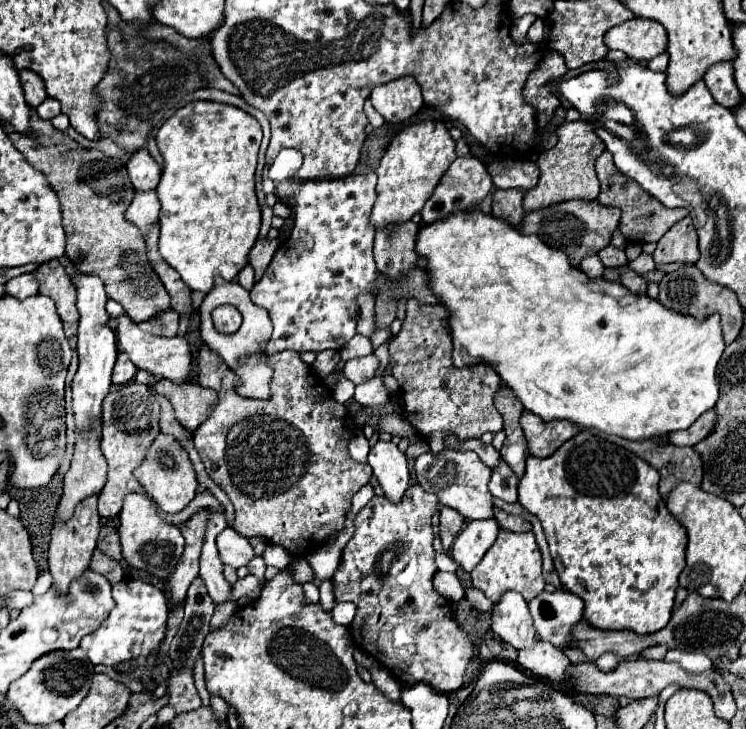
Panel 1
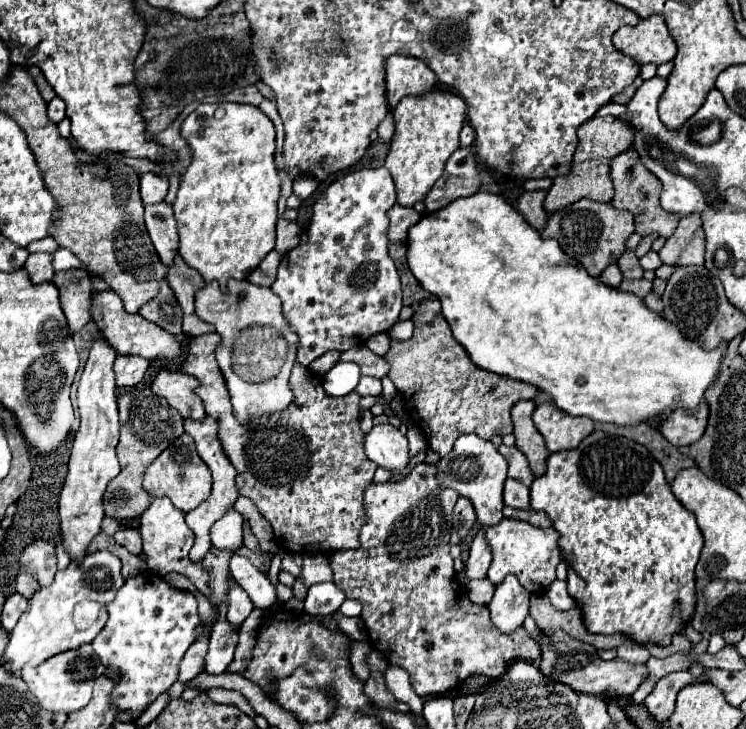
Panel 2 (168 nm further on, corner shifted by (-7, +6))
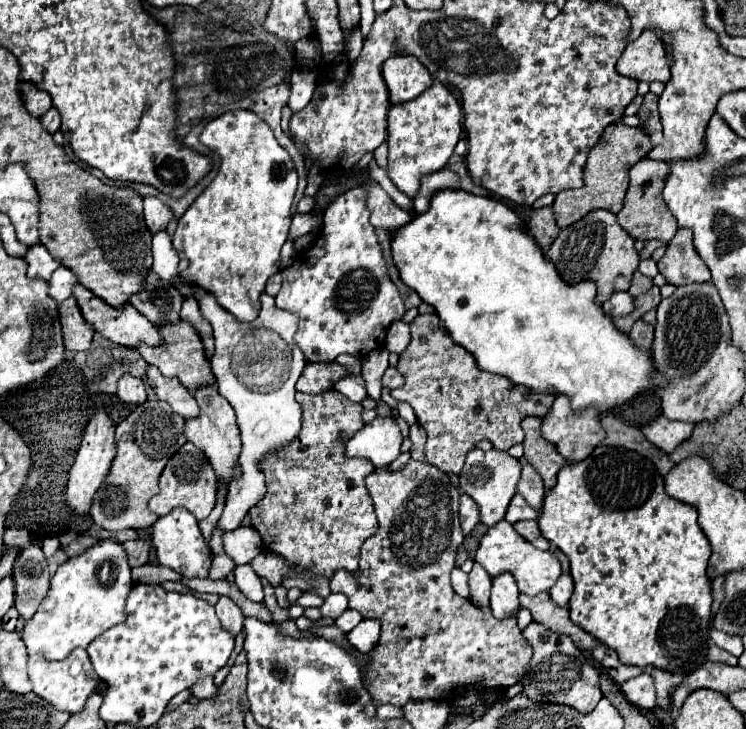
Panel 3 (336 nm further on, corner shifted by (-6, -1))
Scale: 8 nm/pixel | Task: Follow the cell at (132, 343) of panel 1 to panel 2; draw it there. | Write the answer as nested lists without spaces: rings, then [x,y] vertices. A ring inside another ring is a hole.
[[[112,291],[94,293],[90,313],[92,313],[92,319],[96,321],[98,329],[104,333],[106,341],[120,355],[138,355],[138,357],[154,361],[154,359],[172,359],[172,357],[178,357],[182,353],[182,347],[180,347],[180,343],[178,343],[178,339],[174,335],[170,335],[168,331],[160,329],[156,323],[146,321],[140,315],[126,313],[120,297],[116,293],[112,293]]]

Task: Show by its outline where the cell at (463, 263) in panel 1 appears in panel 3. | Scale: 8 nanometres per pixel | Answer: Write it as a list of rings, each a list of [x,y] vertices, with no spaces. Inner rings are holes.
[[[439,190],[433,194],[431,198],[431,206],[425,214],[417,214],[411,222],[407,222],[407,226],[401,226],[397,230],[391,232],[391,252],[393,252],[393,262],[399,270],[401,280],[415,290],[423,302],[433,304],[437,310],[437,316],[443,320],[443,326],[447,330],[447,334],[451,336],[451,340],[459,346],[463,346],[465,350],[469,350],[479,368],[485,372],[493,372],[493,374],[501,374],[507,376],[509,380],[513,380],[515,384],[523,384],[535,392],[555,392],[555,394],[565,394],[571,398],[571,406],[573,410],[579,408],[587,408],[593,406],[597,408],[601,414],[609,408],[615,408],[631,398],[635,398],[639,392],[647,390],[647,388],[655,388],[657,384],[663,382],[663,376],[655,370],[653,362],[651,362],[651,354],[635,348],[635,344],[631,342],[629,336],[625,336],[623,332],[619,332],[611,318],[607,318],[607,314],[603,314],[601,306],[595,304],[595,284],[593,282],[579,282],[575,286],[565,284],[563,280],[559,280],[557,270],[553,268],[553,264],[549,260],[545,260],[541,248],[535,244],[533,236],[529,234],[529,230],[521,224],[519,216],[505,206],[499,200],[493,198],[485,198],[485,196],[475,196],[471,192],[465,190]]]

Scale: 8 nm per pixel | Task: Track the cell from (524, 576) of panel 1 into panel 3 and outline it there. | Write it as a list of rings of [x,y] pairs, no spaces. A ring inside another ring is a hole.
[[[501,520],[499,524],[495,524],[487,530],[487,534],[483,536],[483,540],[477,548],[475,562],[481,564],[489,572],[489,576],[497,576],[501,572],[511,572],[517,580],[519,592],[529,594],[529,596],[547,592],[561,574],[559,560],[549,550],[537,550],[531,542],[523,540],[523,536],[519,536],[507,520]]]

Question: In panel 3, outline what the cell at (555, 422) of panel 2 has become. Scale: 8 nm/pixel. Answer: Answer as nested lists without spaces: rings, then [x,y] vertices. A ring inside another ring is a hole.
[[[567,396],[555,398],[553,408],[543,418],[541,432],[543,432],[543,438],[547,438],[557,448],[557,452],[563,458],[567,458],[569,462],[585,460],[605,438],[605,430],[601,426],[599,412],[595,412],[595,408],[583,408],[583,412],[571,412],[571,402],[567,400]]]

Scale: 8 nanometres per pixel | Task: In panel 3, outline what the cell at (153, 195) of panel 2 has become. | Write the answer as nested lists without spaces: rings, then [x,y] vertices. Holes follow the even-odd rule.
[[[155,196],[143,198],[143,204],[145,204],[145,224],[149,232],[155,234],[159,230],[165,230],[173,218],[173,212]]]

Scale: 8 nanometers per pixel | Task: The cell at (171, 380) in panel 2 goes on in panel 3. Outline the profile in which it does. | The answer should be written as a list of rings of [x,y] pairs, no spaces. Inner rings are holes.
[[[149,366],[147,382],[155,390],[157,398],[167,402],[173,408],[173,412],[177,412],[185,420],[199,416],[199,406],[197,406],[193,394],[187,392],[187,388],[183,388],[183,384],[179,384],[177,378],[165,378],[155,366]]]

